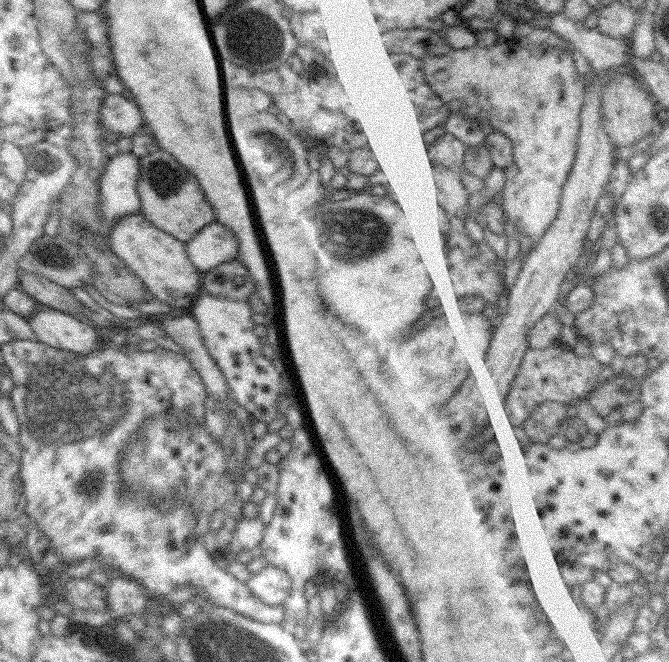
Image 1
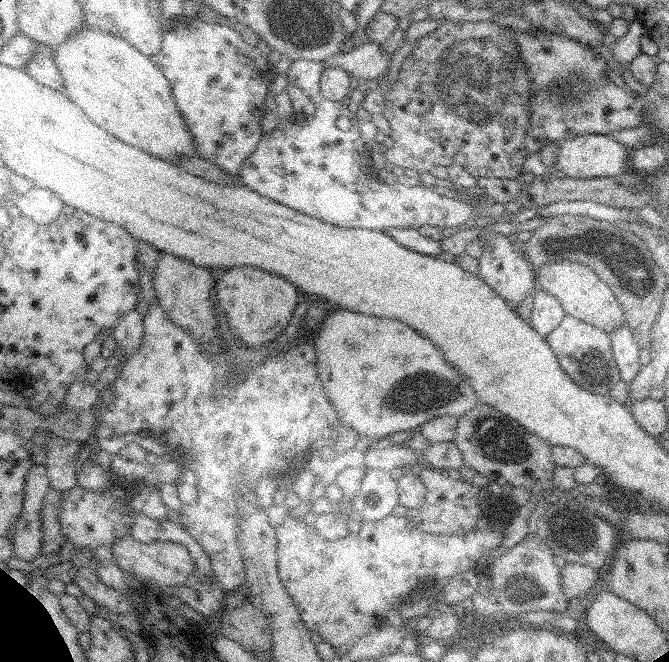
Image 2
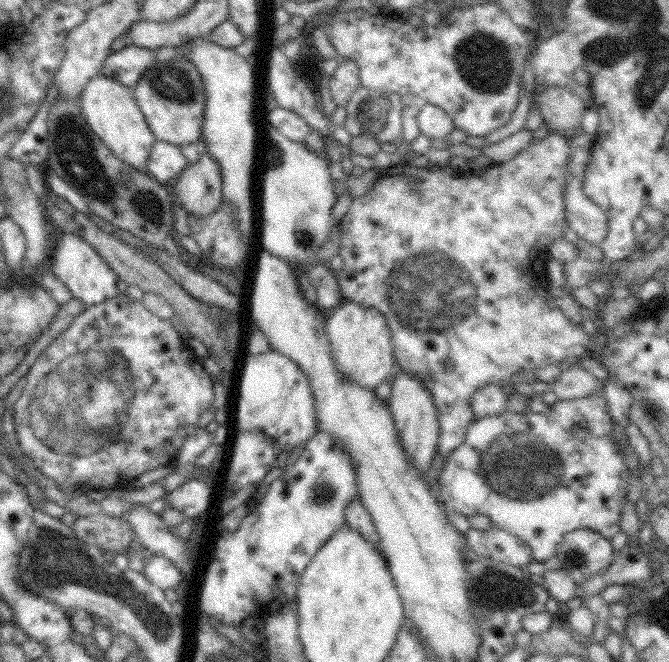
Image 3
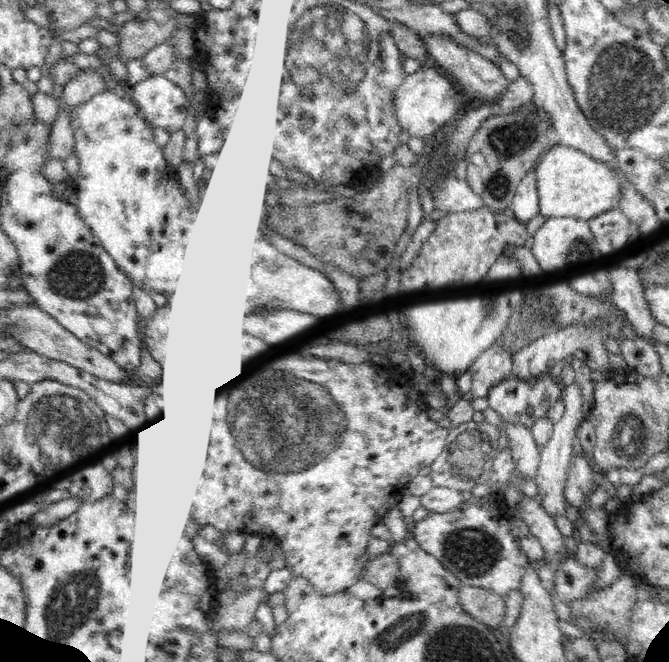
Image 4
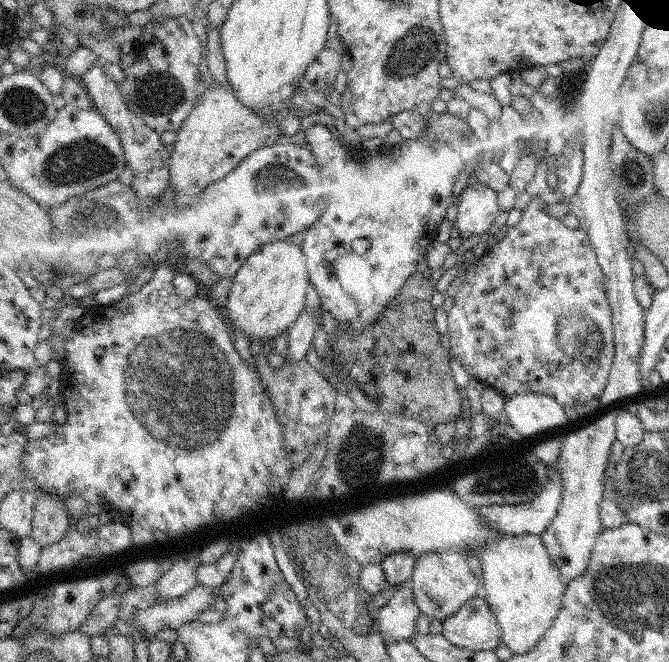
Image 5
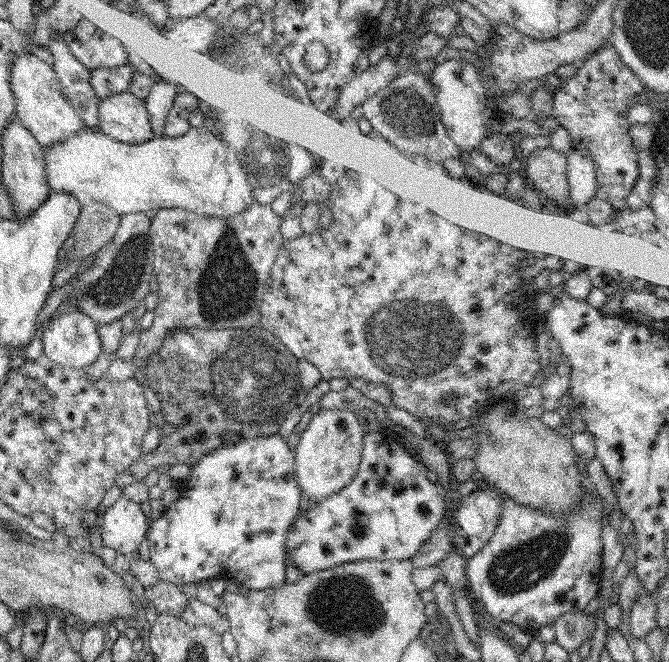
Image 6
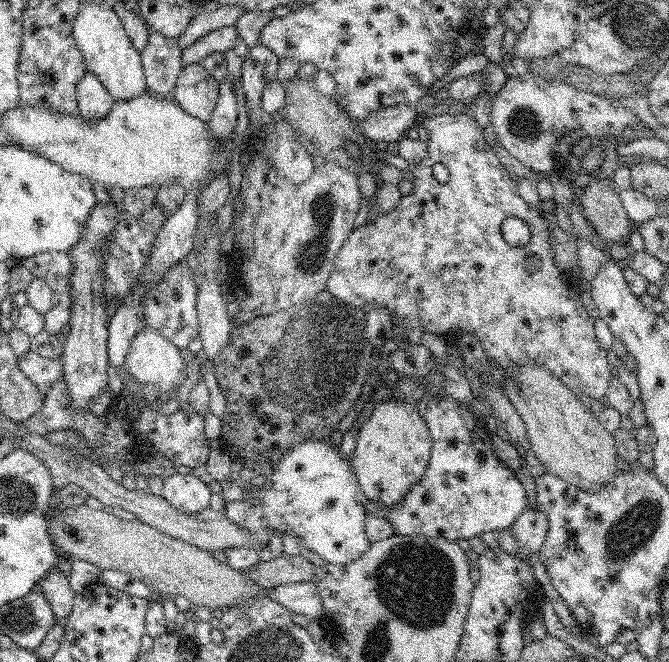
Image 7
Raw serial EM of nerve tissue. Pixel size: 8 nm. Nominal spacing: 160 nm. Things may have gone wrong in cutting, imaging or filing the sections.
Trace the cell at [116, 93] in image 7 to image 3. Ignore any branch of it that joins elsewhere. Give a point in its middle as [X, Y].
[113, 116]

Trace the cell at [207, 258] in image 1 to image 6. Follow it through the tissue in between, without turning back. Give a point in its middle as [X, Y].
[20, 258]

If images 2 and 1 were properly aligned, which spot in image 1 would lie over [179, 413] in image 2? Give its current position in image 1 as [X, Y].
[551, 343]

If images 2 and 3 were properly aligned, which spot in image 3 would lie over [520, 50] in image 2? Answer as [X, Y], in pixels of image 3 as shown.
[31, 404]

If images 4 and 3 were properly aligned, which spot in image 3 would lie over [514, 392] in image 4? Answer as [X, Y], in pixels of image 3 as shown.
[310, 92]

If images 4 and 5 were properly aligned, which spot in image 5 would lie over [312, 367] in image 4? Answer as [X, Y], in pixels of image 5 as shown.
[240, 400]

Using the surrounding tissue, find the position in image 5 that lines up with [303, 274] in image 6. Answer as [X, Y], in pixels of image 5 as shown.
[281, 478]

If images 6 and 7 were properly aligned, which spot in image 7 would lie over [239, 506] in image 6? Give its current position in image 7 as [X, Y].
[309, 484]

